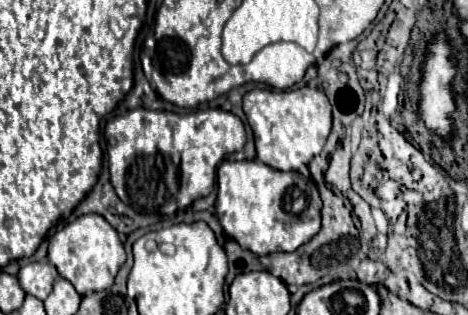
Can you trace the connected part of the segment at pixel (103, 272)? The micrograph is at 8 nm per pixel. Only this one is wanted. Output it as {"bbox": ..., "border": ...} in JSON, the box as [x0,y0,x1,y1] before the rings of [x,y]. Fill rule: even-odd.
{"bbox":[47,215,125,295],"border":[[[81,215],[49,239],[47,259],[79,295],[87,295],[111,287],[119,267],[123,265],[125,249],[117,231],[101,215]]]}

